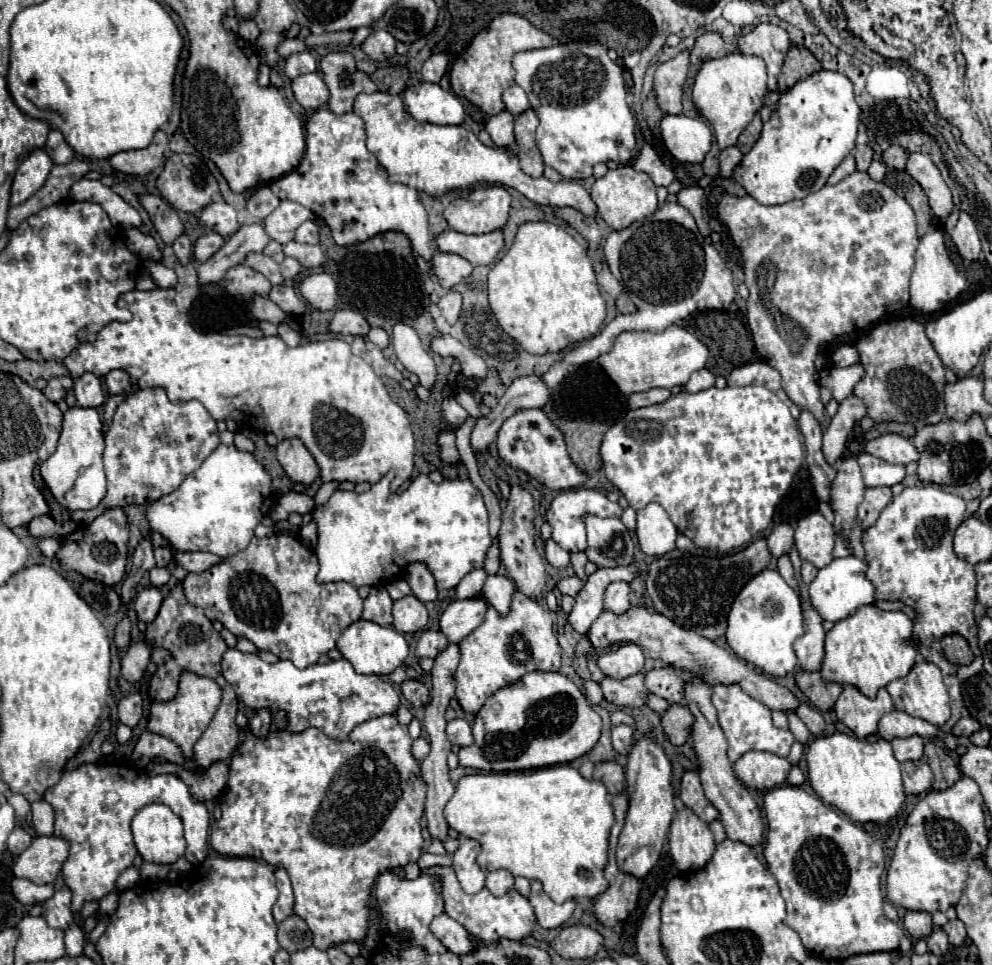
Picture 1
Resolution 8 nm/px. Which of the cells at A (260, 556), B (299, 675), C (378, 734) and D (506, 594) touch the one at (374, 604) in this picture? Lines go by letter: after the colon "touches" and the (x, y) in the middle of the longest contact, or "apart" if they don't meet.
A: touches (362, 608)
B: apart
C: apart
D: apart

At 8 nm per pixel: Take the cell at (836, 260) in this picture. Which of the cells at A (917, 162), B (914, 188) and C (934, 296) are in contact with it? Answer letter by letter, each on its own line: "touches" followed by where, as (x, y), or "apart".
A: apart
B: touches (907, 203)
C: touches (912, 271)

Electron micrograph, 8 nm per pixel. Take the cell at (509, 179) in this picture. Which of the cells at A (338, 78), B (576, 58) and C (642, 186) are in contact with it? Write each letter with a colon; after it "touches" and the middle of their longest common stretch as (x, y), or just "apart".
A: touches (359, 94)
B: touches (573, 179)
C: touches (593, 203)

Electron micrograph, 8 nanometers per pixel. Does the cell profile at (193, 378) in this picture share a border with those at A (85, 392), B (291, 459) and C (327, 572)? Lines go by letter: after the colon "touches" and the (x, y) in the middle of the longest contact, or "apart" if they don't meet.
A: touches (91, 373)
B: touches (307, 449)
C: touches (390, 481)

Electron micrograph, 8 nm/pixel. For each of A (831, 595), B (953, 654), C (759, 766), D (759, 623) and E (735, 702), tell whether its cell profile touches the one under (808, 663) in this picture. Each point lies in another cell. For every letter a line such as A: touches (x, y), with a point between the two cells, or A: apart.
A: touches (817, 610)
B: apart
C: apart
D: touches (801, 634)
E: apart

